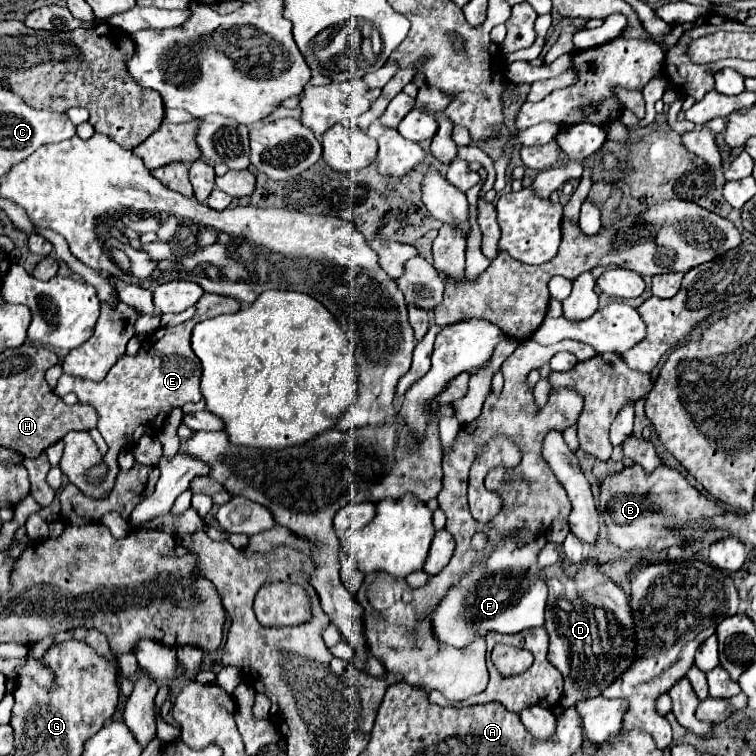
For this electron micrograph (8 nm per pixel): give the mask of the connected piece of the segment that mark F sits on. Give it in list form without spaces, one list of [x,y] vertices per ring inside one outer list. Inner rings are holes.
[[[519,531],[505,537],[487,563],[469,571],[453,589],[449,589],[445,599],[433,611],[431,621],[435,635],[447,645],[465,647],[475,639],[475,631],[487,635],[489,631],[519,633],[525,629],[543,627],[547,585],[537,575],[537,555],[545,543],[545,535],[531,535],[529,531]],[[525,611],[529,611],[529,621],[533,621],[531,627],[525,627]]]

